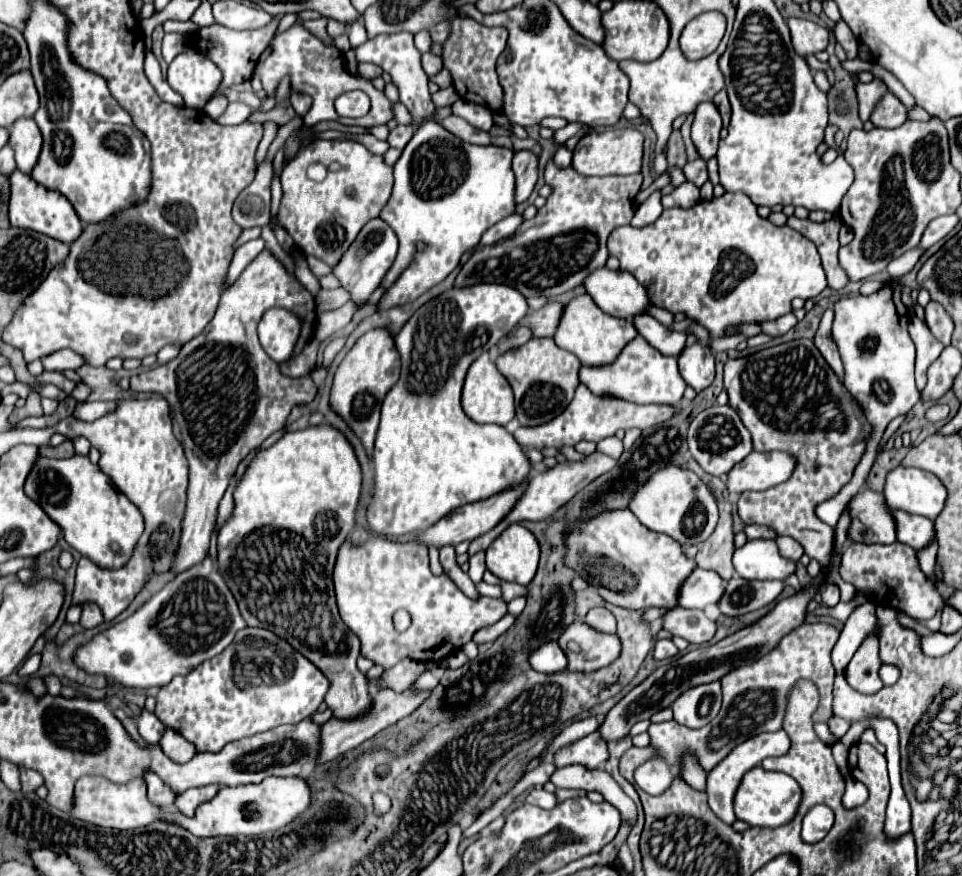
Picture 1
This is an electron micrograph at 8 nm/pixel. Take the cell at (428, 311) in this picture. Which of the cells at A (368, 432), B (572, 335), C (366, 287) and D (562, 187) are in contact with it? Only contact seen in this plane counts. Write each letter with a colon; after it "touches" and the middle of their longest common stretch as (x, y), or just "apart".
A: touches (386, 394)
B: apart
C: apart
D: touches (496, 283)

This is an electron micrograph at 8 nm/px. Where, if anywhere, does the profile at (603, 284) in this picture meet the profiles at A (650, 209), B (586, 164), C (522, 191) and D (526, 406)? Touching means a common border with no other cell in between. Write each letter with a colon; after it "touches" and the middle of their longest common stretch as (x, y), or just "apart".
A: apart
B: apart
C: apart
D: apart

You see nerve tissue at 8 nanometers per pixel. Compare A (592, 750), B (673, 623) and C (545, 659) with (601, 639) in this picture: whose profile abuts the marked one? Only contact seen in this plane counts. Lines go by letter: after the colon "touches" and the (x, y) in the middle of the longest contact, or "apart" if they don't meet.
A: apart
B: apart
C: touches (563, 652)

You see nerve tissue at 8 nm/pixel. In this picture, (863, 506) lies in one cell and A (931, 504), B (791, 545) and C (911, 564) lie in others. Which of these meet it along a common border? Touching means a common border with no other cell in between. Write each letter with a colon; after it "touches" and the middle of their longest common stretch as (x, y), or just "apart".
A: touches (885, 501)
B: apart
C: touches (873, 543)

